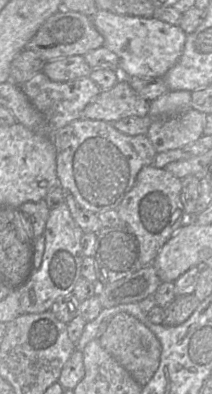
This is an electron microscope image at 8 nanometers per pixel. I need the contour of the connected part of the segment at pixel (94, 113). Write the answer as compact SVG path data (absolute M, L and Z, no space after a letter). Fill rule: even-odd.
M121 78L114 87L101 93L89 103L80 119L115 122L127 117L148 116L150 102L140 97L126 78Z

